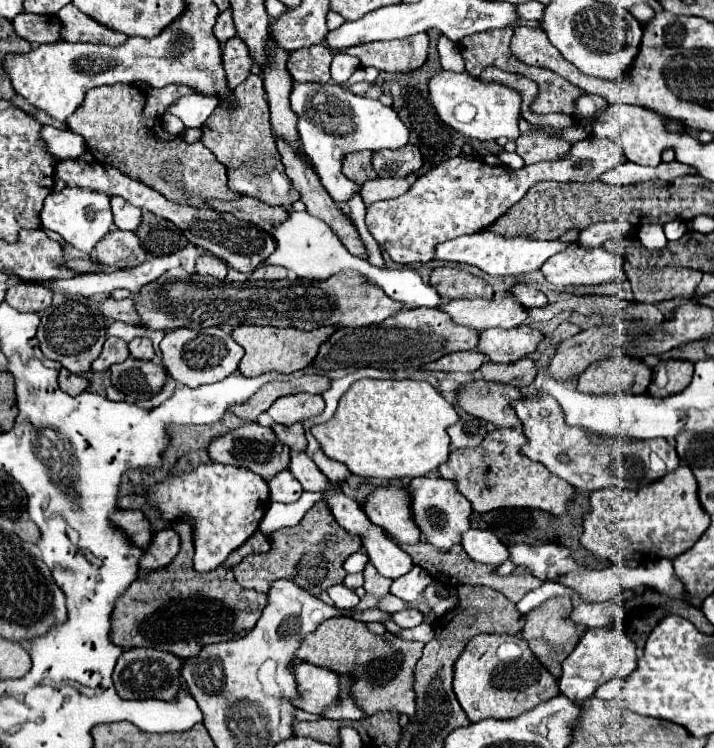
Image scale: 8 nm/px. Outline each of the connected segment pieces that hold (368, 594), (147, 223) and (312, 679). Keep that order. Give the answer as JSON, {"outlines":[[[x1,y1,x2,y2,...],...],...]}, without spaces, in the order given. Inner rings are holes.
{"outlines":[[[367,562,365,570,363,570,363,578,365,578,365,584,363,584,365,596,361,598,361,602,359,602,359,606,357,606,359,610,373,608,375,602,377,602,379,598,383,598,383,596,387,594,389,586,391,586,391,580,385,578,385,576,381,576,371,562]],[[143,212,137,236,143,240,143,250,147,252,147,258,173,254,175,250,181,250,181,246,185,246,187,242,177,226,151,212]],[[309,662,295,664,291,672,297,684,297,698,291,700,295,708,319,714,323,708,335,704,335,698,339,696,337,674]]]}

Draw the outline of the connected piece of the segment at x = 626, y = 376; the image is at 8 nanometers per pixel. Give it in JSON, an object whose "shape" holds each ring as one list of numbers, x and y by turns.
{"shape":[[613,356,593,362,579,374,577,390,587,394,641,394,653,378,653,370,639,358]]}

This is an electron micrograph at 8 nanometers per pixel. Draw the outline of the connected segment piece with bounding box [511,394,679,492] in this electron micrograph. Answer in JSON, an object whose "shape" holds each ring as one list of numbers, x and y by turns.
{"shape":[[549,394,523,396,517,402,511,402,511,406,517,412,523,426,523,436,527,438,521,446,521,454,533,462,541,462,549,472,563,478,577,490,595,492,607,486,643,488,679,466,675,446,663,438,607,438,583,428,567,426,563,410]]}

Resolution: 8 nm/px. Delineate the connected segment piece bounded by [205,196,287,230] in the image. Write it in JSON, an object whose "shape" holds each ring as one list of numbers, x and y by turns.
{"shape":[[241,196,233,202,209,200,205,204,217,212,231,212,239,220,253,222,253,224,261,226,263,230,271,230,271,226,275,226,275,222,283,222,283,218,287,218,287,212,281,206,269,206,265,202,259,202,259,200,247,198,247,196]]}

